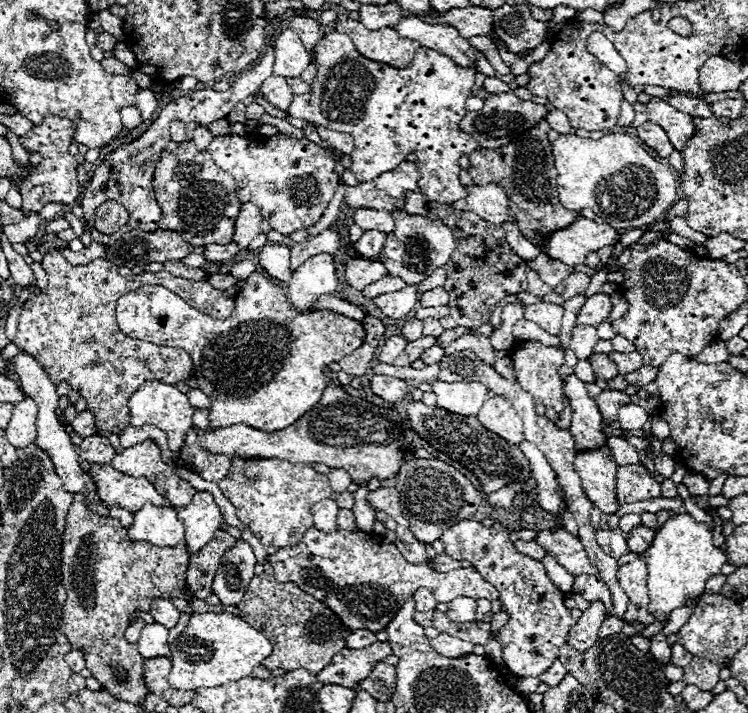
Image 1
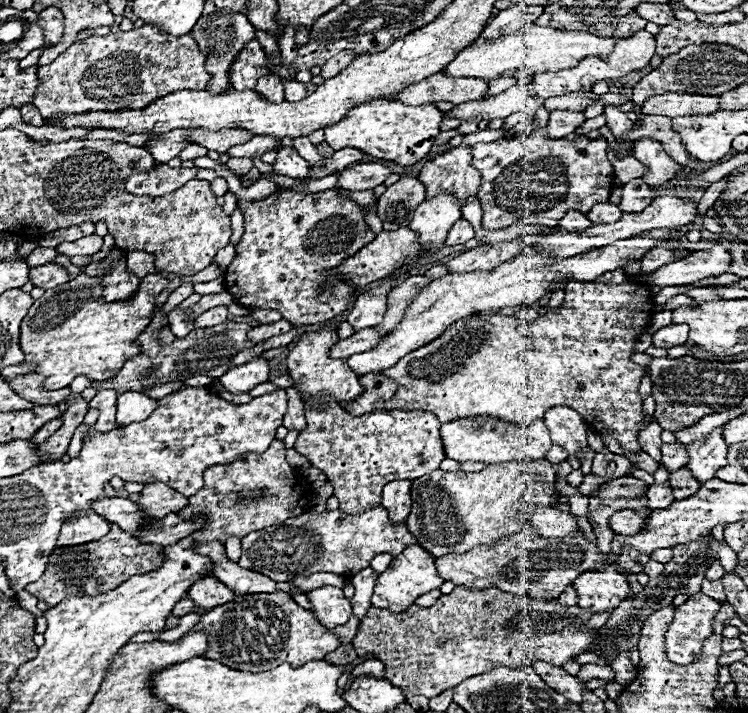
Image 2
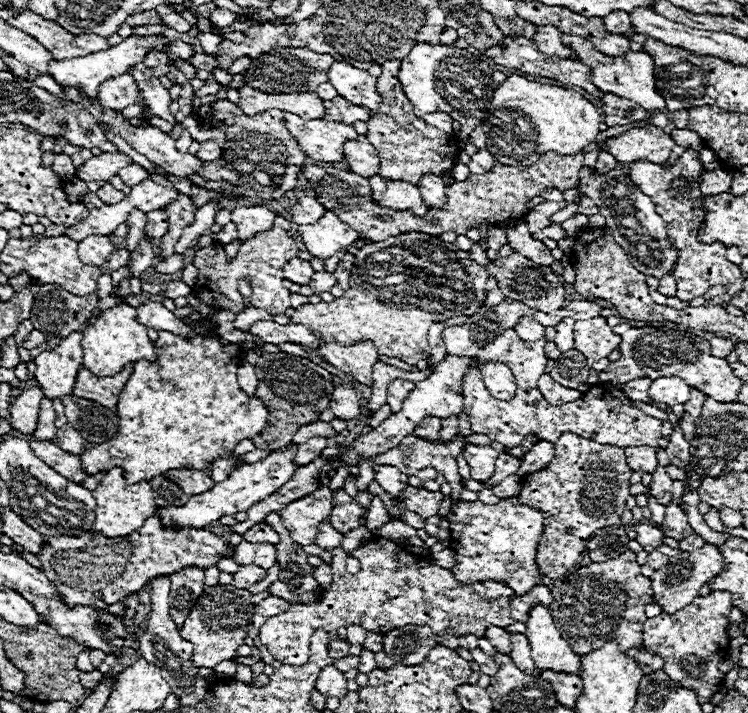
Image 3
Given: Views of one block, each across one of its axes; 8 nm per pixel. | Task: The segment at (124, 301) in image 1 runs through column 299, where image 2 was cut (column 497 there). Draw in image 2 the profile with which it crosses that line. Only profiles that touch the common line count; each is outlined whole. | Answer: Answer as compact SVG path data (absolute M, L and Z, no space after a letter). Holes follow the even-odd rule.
M618 270L622 276L620 280L616 280L616 274L604 274L602 282L568 282L566 284L566 292L564 292L564 302L556 312L548 312L544 316L538 316L532 322L520 320L516 316L502 316L498 312L480 312L480 314L472 314L468 318L462 318L460 322L454 322L452 328L448 328L440 338L420 346L418 350L414 350L412 354L406 354L404 358L400 358L400 362L396 366L392 366L392 378L384 376L384 372L374 372L374 374L364 374L360 376L360 384L364 386L364 394L360 398L356 398L354 402L344 404L342 408L350 414L366 414L366 412L374 412L374 410L424 410L424 412L434 412L438 416L440 422L452 422L456 418L470 418L470 416L492 416L492 418L500 418L504 422L518 422L518 424L532 424L536 420L542 420L546 410L550 410L552 406L568 406L576 412L580 412L580 416L594 426L592 430L596 434L606 434L612 436L620 442L620 446L624 446L624 450L642 450L642 446L638 444L638 434L654 420L652 416L644 416L642 412L642 400L638 394L638 386L640 380L644 376L644 368L634 364L630 360L632 352L634 352L634 342L636 338L648 328L650 318L652 318L652 306L654 306L654 294L648 290L646 284L642 282L632 282L632 278L628 274L624 274L622 270Z

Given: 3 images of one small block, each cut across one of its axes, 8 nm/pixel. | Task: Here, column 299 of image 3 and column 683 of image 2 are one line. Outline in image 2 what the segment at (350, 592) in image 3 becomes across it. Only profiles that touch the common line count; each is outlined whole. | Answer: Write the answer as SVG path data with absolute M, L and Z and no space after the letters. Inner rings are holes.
M692 594L682 606L676 608L674 620L664 636L666 656L680 664L688 666L696 662L702 654L702 642L712 634L712 616L718 614L720 602L712 600L706 594Z

